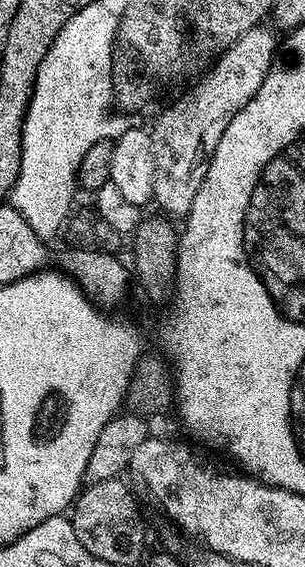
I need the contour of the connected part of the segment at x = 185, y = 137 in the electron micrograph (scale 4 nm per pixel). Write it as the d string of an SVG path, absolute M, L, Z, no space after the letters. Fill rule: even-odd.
M268 26L252 27L239 41L216 56L213 68L190 89L175 100L151 126L151 153L155 157L152 202L162 207L166 216L184 220L191 205L195 205L195 193L203 185L203 177L209 168L209 157L223 129L231 125L231 117L259 93L263 77L273 68L279 51L279 39Z

